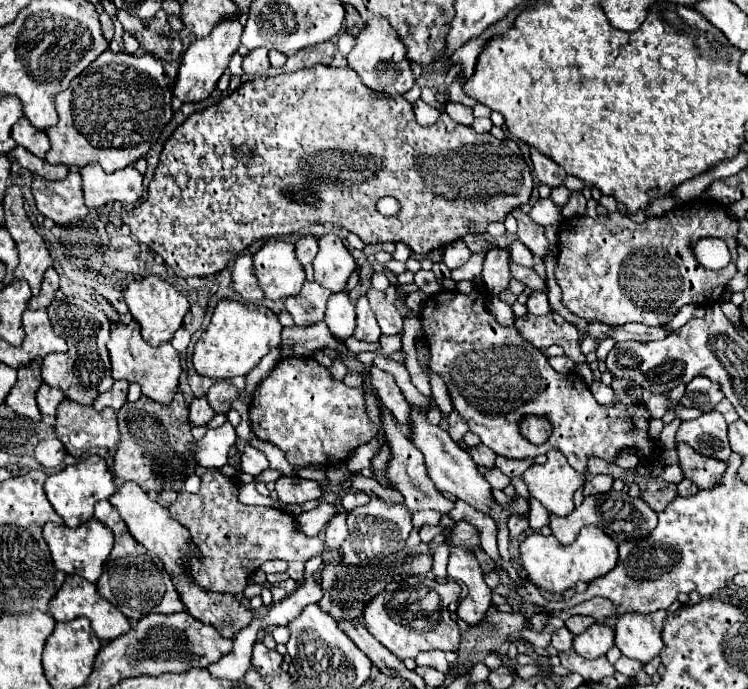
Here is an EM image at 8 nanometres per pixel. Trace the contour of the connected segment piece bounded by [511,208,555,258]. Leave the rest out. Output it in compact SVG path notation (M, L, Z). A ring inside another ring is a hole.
M515 208L511 212L517 220L517 238L535 254L535 256L545 256L549 252L553 252L553 244L547 242L545 238L545 228L535 224L525 212L521 212L521 208Z

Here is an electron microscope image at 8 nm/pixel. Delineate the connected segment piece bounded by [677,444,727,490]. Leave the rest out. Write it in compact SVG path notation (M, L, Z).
M677 444L677 452L679 452L679 466L685 472L685 478L693 480L701 490L715 488L717 484L721 484L721 478L727 470L727 462L705 458L687 444Z

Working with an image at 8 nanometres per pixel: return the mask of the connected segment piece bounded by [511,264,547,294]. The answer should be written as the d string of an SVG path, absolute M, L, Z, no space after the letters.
M511 264L511 268L513 268L513 278L521 280L521 282L523 282L527 288L531 288L531 290L541 290L541 292L547 294L547 284L545 284L545 280L543 280L533 268L521 268L521 266L517 266L517 264Z

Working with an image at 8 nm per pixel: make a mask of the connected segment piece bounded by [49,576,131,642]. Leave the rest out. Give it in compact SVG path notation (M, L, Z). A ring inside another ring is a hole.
M67 576L65 584L59 588L57 596L49 602L49 610L51 610L51 616L57 620L57 622L69 622L69 620L75 620L79 616L85 616L89 618L91 622L91 628L95 630L97 638L103 640L103 642L111 642L115 640L117 636L121 634L127 634L131 630L129 626L129 620L119 612L119 608L115 608L113 604L109 604L95 588L95 584L83 580L81 576Z

